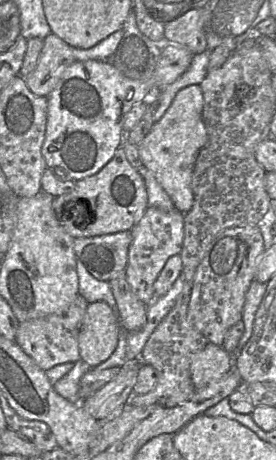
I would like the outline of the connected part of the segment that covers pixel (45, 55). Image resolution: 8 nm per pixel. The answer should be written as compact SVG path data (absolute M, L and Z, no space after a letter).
M52 32L43 38L37 65L24 79L33 94L48 97L55 89L65 69L75 61L71 48Z

